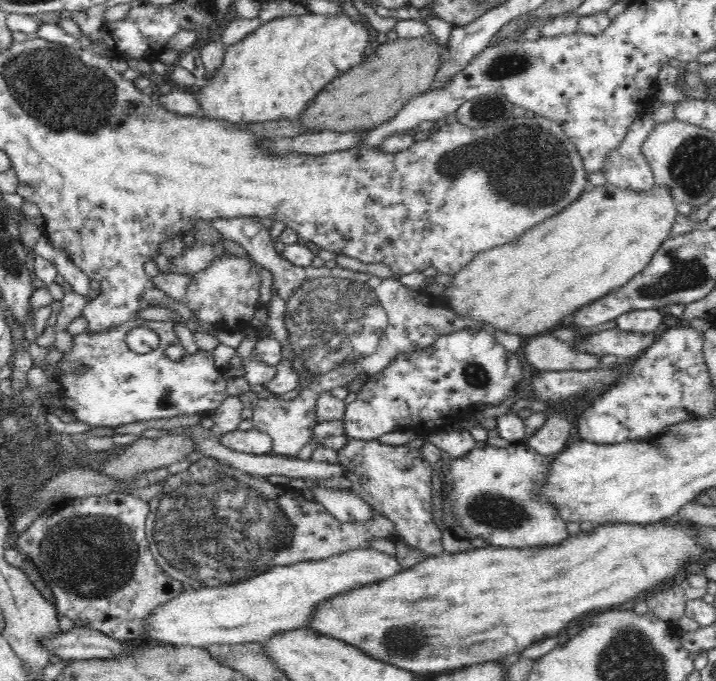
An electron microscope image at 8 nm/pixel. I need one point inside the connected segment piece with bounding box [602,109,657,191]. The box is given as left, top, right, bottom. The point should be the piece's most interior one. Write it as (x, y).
(626, 167)

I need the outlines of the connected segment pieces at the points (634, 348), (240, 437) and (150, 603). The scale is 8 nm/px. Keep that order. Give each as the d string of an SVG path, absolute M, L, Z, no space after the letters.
M618 327L599 331L596 335L588 335L582 339L578 347L586 354L603 357L612 355L625 360L638 358L654 343L655 334L640 334L623 331Z
M256 428L249 431L236 429L229 433L221 433L220 442L236 452L254 455L270 454L273 445L271 436Z
M112 492L98 496L67 497L38 516L16 536L14 546L26 553L43 580L53 591L57 614L72 619L75 626L99 630L119 641L146 635L146 622L156 608L170 602L182 592L183 584L166 574L149 549L145 522L149 503L128 492Z

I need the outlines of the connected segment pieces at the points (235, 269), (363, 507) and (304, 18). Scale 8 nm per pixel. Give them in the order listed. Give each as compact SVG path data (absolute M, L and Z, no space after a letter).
M227 252L223 256L216 255L214 262L208 268L192 275L184 296L184 304L204 323L214 325L225 321L226 330L239 331L244 324L250 324L252 316L261 306L258 288L250 288L250 270L260 282L258 269L248 258Z
M316 485L306 491L340 522L366 522L374 518L374 509L351 489L326 488Z
M305 14L284 16L261 24L242 42L227 48L220 70L214 78L201 84L196 99L201 116L234 124L270 122L282 119L296 119L308 106L308 102L335 78L348 72L364 60L364 50L368 46L368 28L362 22L355 22L349 15Z

